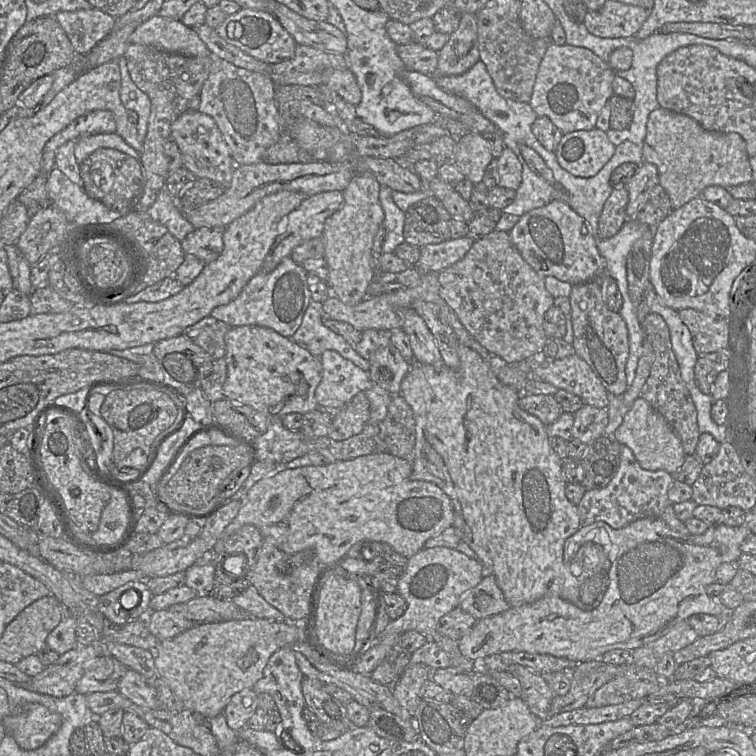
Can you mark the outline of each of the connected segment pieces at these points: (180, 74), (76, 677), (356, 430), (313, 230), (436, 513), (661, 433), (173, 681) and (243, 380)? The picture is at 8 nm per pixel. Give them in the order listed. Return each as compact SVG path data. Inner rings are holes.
M130 44L123 55L132 81L151 102L147 134L139 158L145 175L145 186L137 212L147 212L165 187L168 176L165 141L171 137L173 122L189 109L191 99L200 95L210 73L212 57L214 56L191 57L142 44Z
M78 645L60 655L56 663L31 677L28 683L17 685L29 691L56 698L68 696L75 692L76 685L95 657L96 645Z
M365 392L357 393L342 408L334 411L333 421L328 437L335 441L346 440L359 434L368 424L370 418L370 401Z
M334 190L321 192L306 197L304 201L287 215L287 219L281 226L279 234L266 255L261 267L261 273L270 273L285 258L291 256L293 249L313 238L323 235L325 220L335 213L344 202L343 191Z
M382 452L377 454L364 455L346 461L335 461L325 466L303 466L299 468L279 471L278 473L275 473L273 475L266 475L264 478L257 481L247 492L247 494L240 499L240 501L242 502L242 506L237 516L224 529L220 538L211 550L211 553L203 560L201 560L200 562L196 562L196 564L185 571L185 585L194 589L198 594L208 594L214 582L215 560L224 559L224 542L230 536L235 534L240 528L247 524L254 525L259 530L264 541L276 545L280 550L287 554L295 554L304 550L311 550L318 558L321 565L318 573L323 571L324 569L335 568L339 566L342 559L349 552L350 548L354 544L363 540L384 542L388 544L394 551L400 553L403 556L406 556L407 558L410 558L424 548L426 540L434 535L439 534L445 528L451 526L454 519L454 509L449 496L441 488L439 488L436 484L432 482L410 479L411 472L412 462L393 456L390 453Z
M642 397L634 401L613 436L619 443L632 450L643 469L666 470L675 474L685 461L686 454L679 436L666 419Z
M255 618L195 624L191 629L173 638L162 640L152 655L159 677L163 678L173 693L181 699L186 711L199 712L210 719L224 713L234 694L243 689L253 688L263 676L272 654L284 646L303 641L302 624L302 620L288 618L285 622Z
M261 326L231 327L225 335L227 378L224 398L248 405L267 418L282 418L293 412L305 414L319 408L315 390L322 379L319 358L273 329Z

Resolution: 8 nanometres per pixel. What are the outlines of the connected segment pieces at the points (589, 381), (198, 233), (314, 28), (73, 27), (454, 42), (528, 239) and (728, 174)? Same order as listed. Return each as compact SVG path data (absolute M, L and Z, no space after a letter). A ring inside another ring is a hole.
M576 353L555 360L545 360L533 371L531 378L552 384L577 395L584 404L607 408L608 391L586 361Z
M199 228L189 233L182 241L185 255L194 255L205 264L216 260L223 251L222 228Z
M276 1L269 2L269 12L297 44L311 46L324 52L346 54L346 35L332 24L307 19Z
M98 9L60 11L55 19L65 31L73 50L86 55L114 30L115 18Z
M463 13L458 28L449 35L445 46L438 51L435 75L459 75L470 69L479 58L476 14Z
M554 200L543 207L525 213L509 234L523 259L542 277L553 276L575 285L606 273L605 259L599 253L589 223L565 202Z
M658 108L649 114L647 134L643 143L644 162L654 164L659 171L659 184L666 190L672 207L679 208L711 185L724 188L752 182L752 168L748 159L746 142L736 132L717 132L703 128L695 119L665 108Z

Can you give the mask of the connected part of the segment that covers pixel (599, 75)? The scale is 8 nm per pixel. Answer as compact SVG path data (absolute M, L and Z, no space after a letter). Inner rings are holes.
M551 43L539 65L529 104L538 116L548 117L564 134L592 130L602 108L614 95L612 81L615 75L608 63L592 51Z

